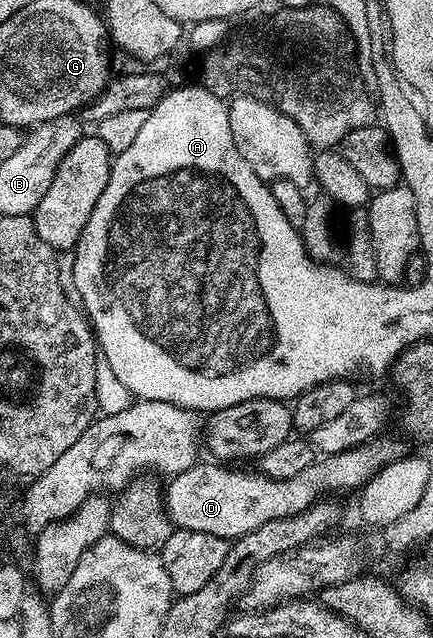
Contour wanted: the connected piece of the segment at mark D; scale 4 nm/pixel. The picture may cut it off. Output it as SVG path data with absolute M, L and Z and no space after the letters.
M374 438L369 441L368 444L360 444L357 448L349 448L345 452L340 452L334 456L321 456L317 458L313 464L307 466L305 470L300 470L299 474L294 477L287 478L286 480L273 480L269 476L258 474L256 471L250 470L250 472L231 472L230 467L222 466L217 462L209 462L213 464L204 464L204 462L198 462L191 465L187 470L183 470L183 474L172 477L164 485L163 488L163 507L165 509L165 515L168 516L170 522L174 524L177 528L182 528L183 530L199 530L199 534L215 534L219 538L223 538L227 541L238 540L243 534L247 534L251 530L259 530L259 526L263 526L263 522L271 522L275 518L285 518L287 516L294 516L299 514L303 510L307 510L312 504L316 504L318 500L328 497L330 494L337 494L333 492L353 492L356 493L358 490L365 487L365 483L372 478L375 473L381 468L386 468L391 462L401 459L402 456L406 455L407 448L405 448L406 441L401 440L380 440L381 438Z

